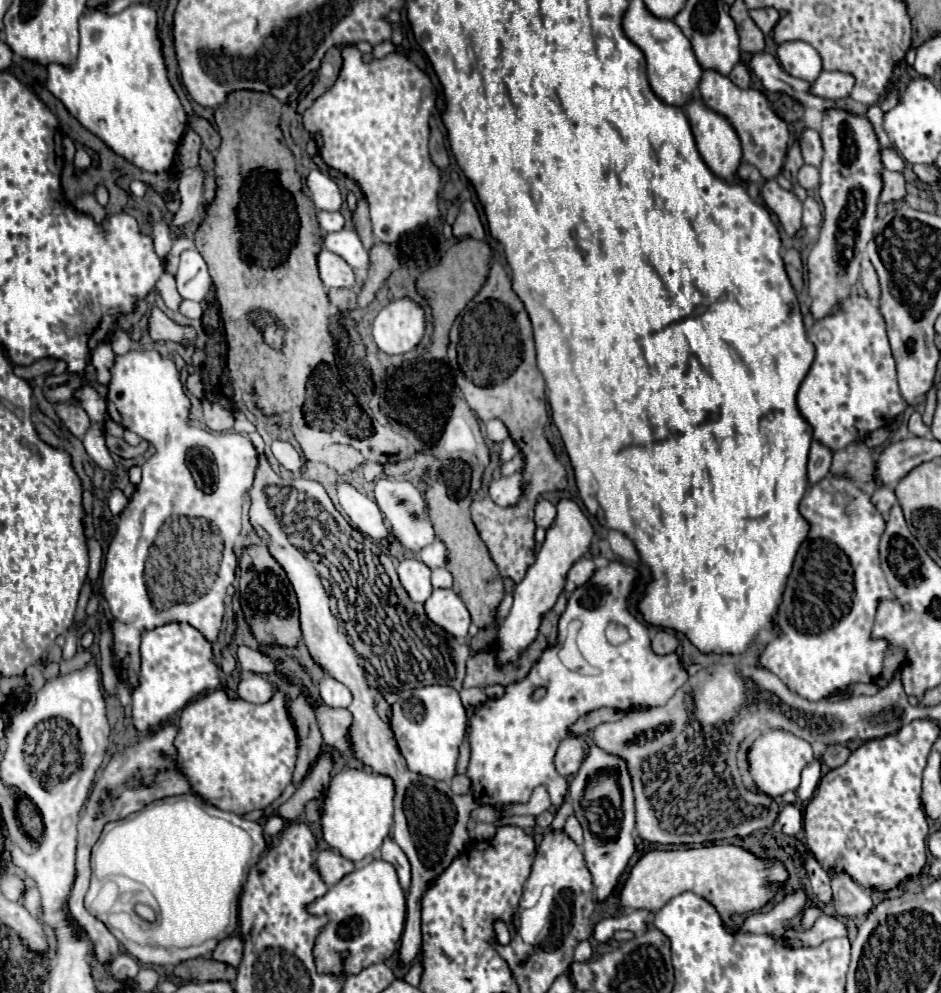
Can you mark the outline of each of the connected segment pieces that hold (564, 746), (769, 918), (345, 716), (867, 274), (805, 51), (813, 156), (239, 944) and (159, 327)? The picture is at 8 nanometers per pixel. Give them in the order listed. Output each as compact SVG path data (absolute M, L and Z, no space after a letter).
M568 736L560 742L556 756L554 756L554 766L562 776L572 776L578 772L582 760L586 756L586 742L576 736Z
M794 890L792 894L786 894L782 902L774 904L772 910L768 912L754 912L750 914L742 926L738 930L742 932L752 932L752 934L768 934L768 936L776 936L782 938L784 928L802 914L804 906L806 906L806 892L804 890Z
M320 704L320 708L316 708L316 716L318 716L324 742L342 754L350 754L352 752L352 742L350 742L352 714L344 708L328 708Z
M864 258L862 264L860 264L860 284L862 284L866 296L868 296L872 302L878 302L878 298L880 298L878 276L876 276L876 270L874 270L874 266L870 264L868 258Z
M802 40L784 42L776 48L776 56L782 68L794 78L814 82L822 72L820 54L808 42L802 42Z
M804 128L802 134L798 136L798 144L800 144L800 150L802 150L804 162L818 168L820 162L822 162L822 154L824 154L818 132L812 130L812 128Z
M228 936L228 938L218 942L212 958L220 960L220 962L226 962L226 964L236 968L240 964L240 960L242 960L242 948L244 948L242 936Z
M156 306L150 308L150 316L148 316L148 336L152 340L174 340L180 344L190 344L190 340L196 336L196 332L192 328L186 326L178 326L174 324L170 318L166 318L164 312L160 312Z

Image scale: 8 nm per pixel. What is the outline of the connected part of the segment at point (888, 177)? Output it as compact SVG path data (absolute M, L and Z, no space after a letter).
M884 170L882 172L882 178L884 178L884 190L882 190L882 202L898 202L906 196L906 182L904 182L904 176L900 172L890 172L890 170Z

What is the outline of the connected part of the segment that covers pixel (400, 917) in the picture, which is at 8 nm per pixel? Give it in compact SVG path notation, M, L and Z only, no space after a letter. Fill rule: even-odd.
M372 858L360 870L356 868L344 876L340 884L330 886L320 900L308 904L308 912L314 916L330 916L330 922L320 930L312 950L316 970L320 974L354 976L372 964L386 962L396 952L404 930L406 898L394 866ZM342 952L348 952L348 958L342 958Z

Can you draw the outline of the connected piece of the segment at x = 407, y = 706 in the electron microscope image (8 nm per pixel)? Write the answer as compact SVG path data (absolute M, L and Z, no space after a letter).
M434 684L400 692L400 700L392 706L390 726L412 772L432 780L452 780L456 774L458 748L466 732L466 710L460 702L460 694L452 686Z

